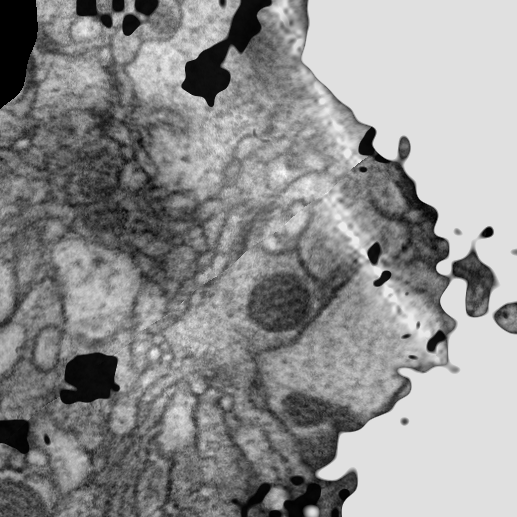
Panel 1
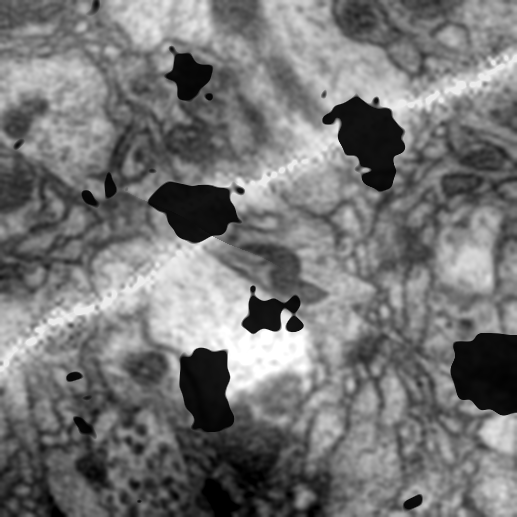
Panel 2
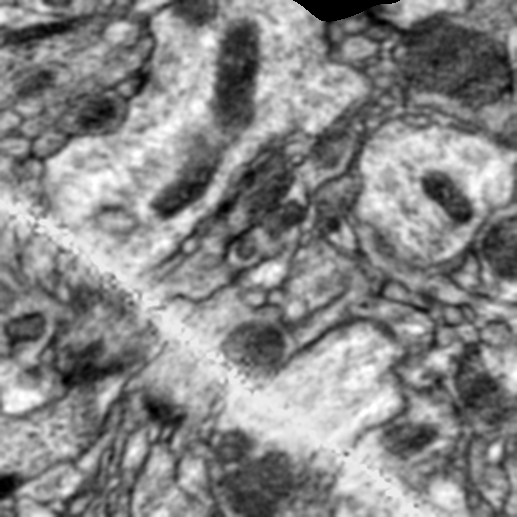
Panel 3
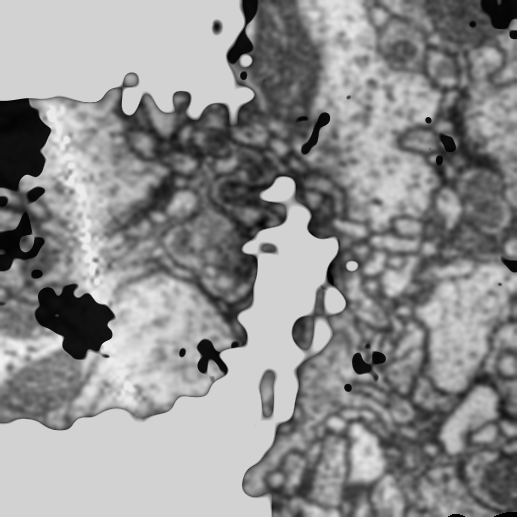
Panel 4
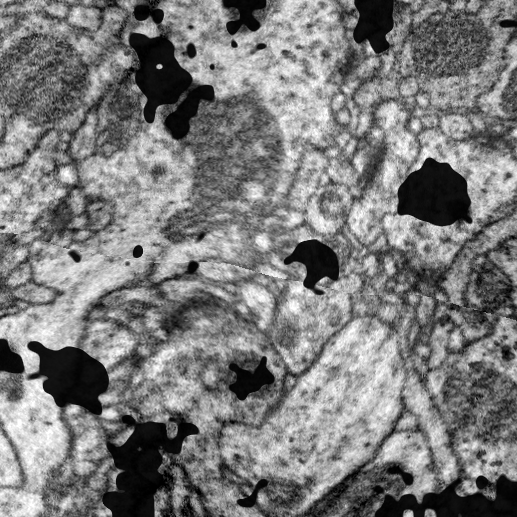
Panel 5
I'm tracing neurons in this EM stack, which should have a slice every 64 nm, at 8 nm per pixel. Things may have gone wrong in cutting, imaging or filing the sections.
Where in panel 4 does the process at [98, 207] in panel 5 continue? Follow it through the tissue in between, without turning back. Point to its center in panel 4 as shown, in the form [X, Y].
[421, 139]

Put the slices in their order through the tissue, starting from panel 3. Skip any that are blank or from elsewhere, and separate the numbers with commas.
3, 2, 1, 4, 5

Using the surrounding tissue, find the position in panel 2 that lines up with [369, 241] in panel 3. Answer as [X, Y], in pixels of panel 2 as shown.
[109, 165]

